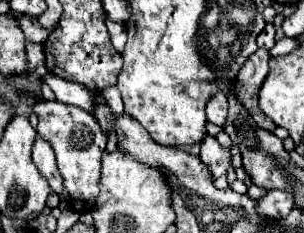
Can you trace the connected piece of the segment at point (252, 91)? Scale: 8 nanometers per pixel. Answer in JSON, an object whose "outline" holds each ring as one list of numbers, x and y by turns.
{"outline":[[264,48,252,54,242,66,240,74,236,76,236,92,238,92,238,102,244,104,244,108,250,112,257,125,273,132,277,126,258,108,258,90,264,78,268,76,268,60,270,52]]}

